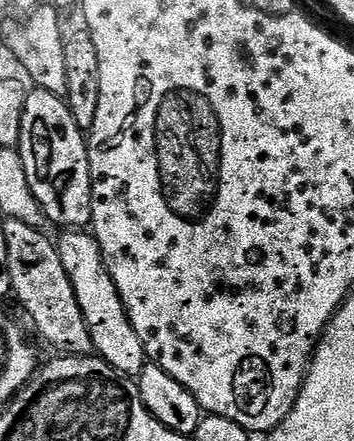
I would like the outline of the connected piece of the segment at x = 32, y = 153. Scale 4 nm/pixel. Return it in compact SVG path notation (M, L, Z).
M40 89L28 92L22 113L22 131L19 144L27 185L39 201L41 214L46 220L58 223L61 229L85 229L93 222L93 178L89 172L89 145L86 132L77 124L68 102L55 93Z

